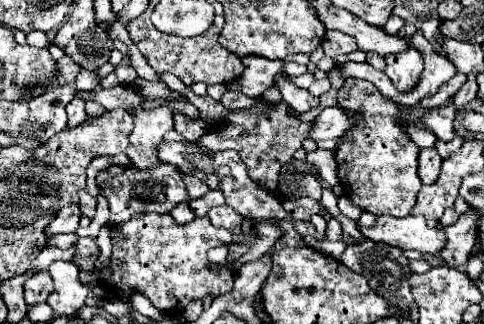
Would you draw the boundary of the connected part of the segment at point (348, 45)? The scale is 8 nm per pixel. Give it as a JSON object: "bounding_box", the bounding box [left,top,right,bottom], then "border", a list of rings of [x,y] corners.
{"bounding_box":[322,31,358,55],"border":[[[326,31],[326,39],[322,43],[324,55],[346,55],[358,49],[356,41],[350,35],[342,35],[340,31]]]}

